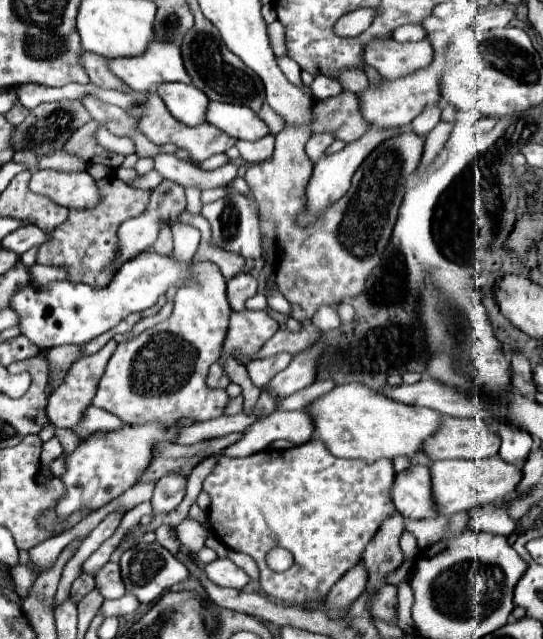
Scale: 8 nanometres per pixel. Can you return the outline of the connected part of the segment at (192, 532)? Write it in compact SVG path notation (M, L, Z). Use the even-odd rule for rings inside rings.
M184 519L178 527L176 527L176 533L178 533L178 539L182 543L184 549L190 549L190 551L200 551L204 547L204 541L206 541L206 529L194 521L194 519Z

